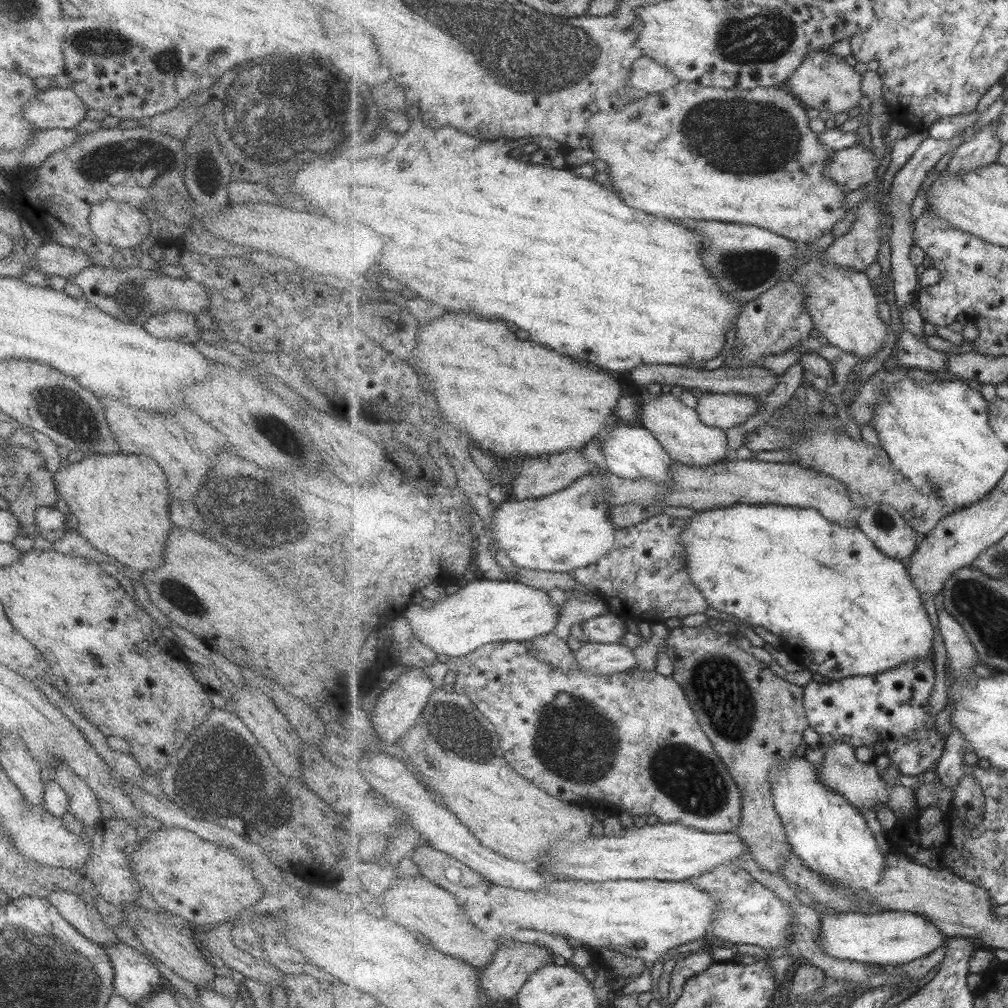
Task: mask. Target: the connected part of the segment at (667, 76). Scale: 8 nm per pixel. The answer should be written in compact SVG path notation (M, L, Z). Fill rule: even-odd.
M642 56L633 66L633 72L629 76L629 87L647 92L650 96L669 90L681 81L671 69L662 66L649 56Z

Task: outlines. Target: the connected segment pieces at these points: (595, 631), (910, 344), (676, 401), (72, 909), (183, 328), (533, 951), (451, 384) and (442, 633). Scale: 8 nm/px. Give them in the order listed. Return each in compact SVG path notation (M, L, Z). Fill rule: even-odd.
M615 613L591 618L581 624L588 642L611 644L620 642L627 633L627 622Z
M905 328L897 337L897 360L905 370L919 367L929 371L947 371L949 368L949 357L943 351L929 348L923 340L919 340L919 336Z
M643 389L642 397L643 399L638 399L638 415L642 426L656 435L675 462L692 468L707 469L733 459L734 451L729 452L726 430L701 421L696 408L683 404L679 397L671 393L654 395Z
M53 890L45 898L67 923L73 925L73 929L79 931L90 942L98 945L118 942L112 931L113 926L103 922L93 905L81 900L77 894L65 890Z
M165 309L149 316L143 329L159 339L173 339L183 343L200 339L195 327L195 315L181 309Z
M514 940L502 942L493 963L489 967L481 969L482 994L485 994L488 1002L509 1000L521 992L533 974L553 964L553 953L543 944L514 942Z
M446 311L445 314L437 318L433 318L429 324L418 324L417 328L417 346L413 348L413 357L416 364L415 370L424 372L428 380L432 382L433 388L430 394L435 398L439 408L445 416L443 421L447 421L457 429L461 429L465 434L471 437L473 444L478 446L487 454L497 454L501 458L511 457L520 454L527 455L541 455L541 454L555 454L557 452L565 452L569 448L583 448L593 441L599 432L603 430L603 426L607 424L608 419L614 420L615 406L619 404L619 396L623 394L623 384L612 376L604 372L603 368L595 365L579 364L579 361L573 361L569 355L557 354L553 349L549 350L545 345L535 343L531 340L519 340L514 333L514 327L511 328L507 322L503 320L487 320L475 314L457 314L455 312Z
M471 579L458 588L449 589L438 604L425 610L414 601L407 606L404 618L419 643L429 646L439 658L462 657L482 646L496 642L522 642L554 632L560 612L546 591L520 580Z

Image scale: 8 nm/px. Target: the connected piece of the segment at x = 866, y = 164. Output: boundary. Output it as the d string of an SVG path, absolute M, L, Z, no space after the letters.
M857 144L845 150L835 151L823 175L843 185L847 192L857 190L867 182L877 179L877 158L871 149Z

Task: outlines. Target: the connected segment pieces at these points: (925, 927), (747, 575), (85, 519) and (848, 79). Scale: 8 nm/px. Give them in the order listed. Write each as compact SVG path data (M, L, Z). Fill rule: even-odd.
M883 911L873 914L858 912L821 915L822 946L840 960L859 961L897 968L909 962L929 957L941 949L949 938L931 919L915 911Z
M740 503L731 507L718 507L711 510L699 511L691 518L687 518L688 528L682 535L682 542L687 553L687 569L693 579L693 583L704 592L705 598L710 605L710 614L720 616L725 613L735 616L738 620L755 627L762 626L772 634L780 638L779 644L786 644L799 652L799 662L811 674L827 676L832 680L841 680L855 675L875 675L893 670L897 666L909 662L909 660L919 660L919 658L929 658L935 654L935 628L933 620L929 618L927 610L923 605L920 590L913 583L907 566L899 559L889 557L883 553L867 534L864 534L859 527L845 527L830 522L825 515L820 514L817 509L785 507L778 505L747 505Z
M86 454L82 460L59 467L52 480L56 493L77 519L77 532L93 548L125 567L153 570L163 564L163 546L172 523L167 510L171 500L162 469L151 457L139 454Z
M829 49L809 54L801 67L795 70L782 86L797 95L807 108L815 108L818 111L828 110L832 114L848 113L849 110L860 107L864 96L861 73Z

